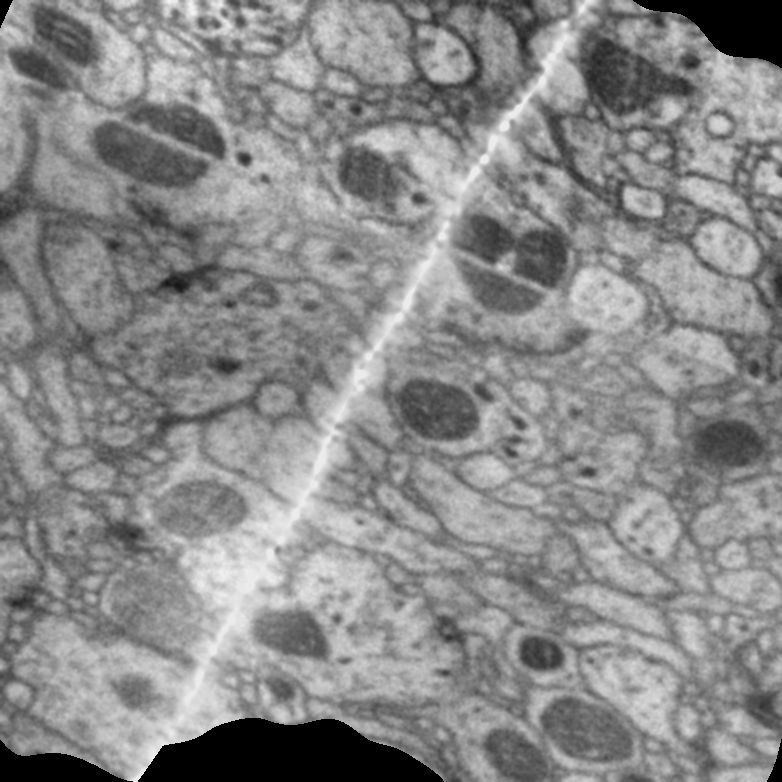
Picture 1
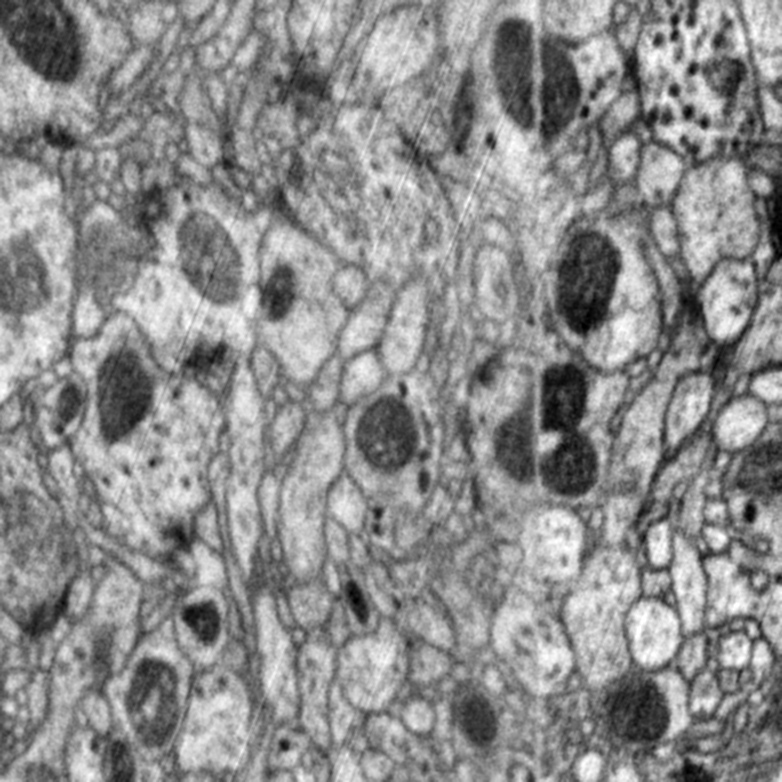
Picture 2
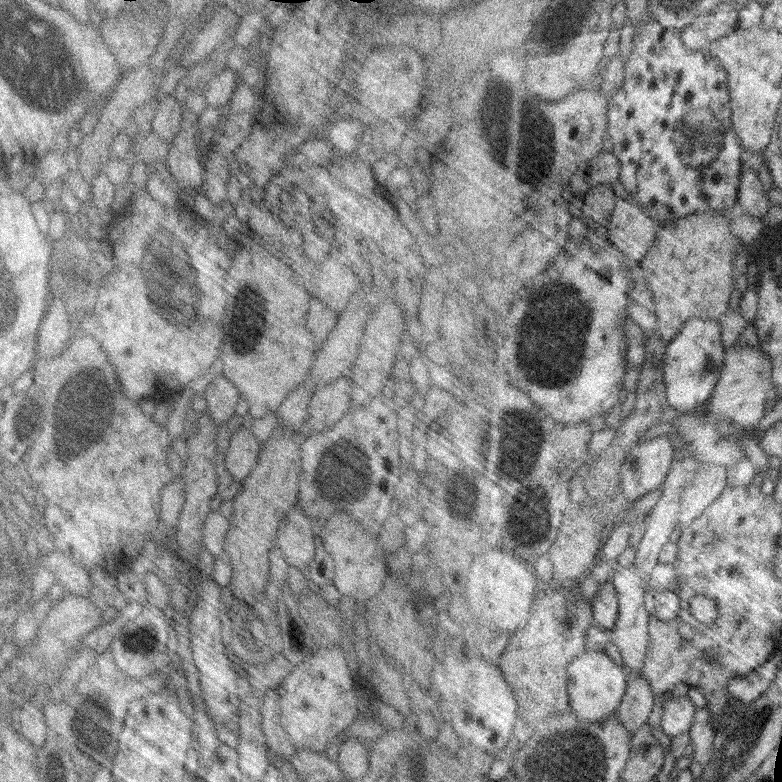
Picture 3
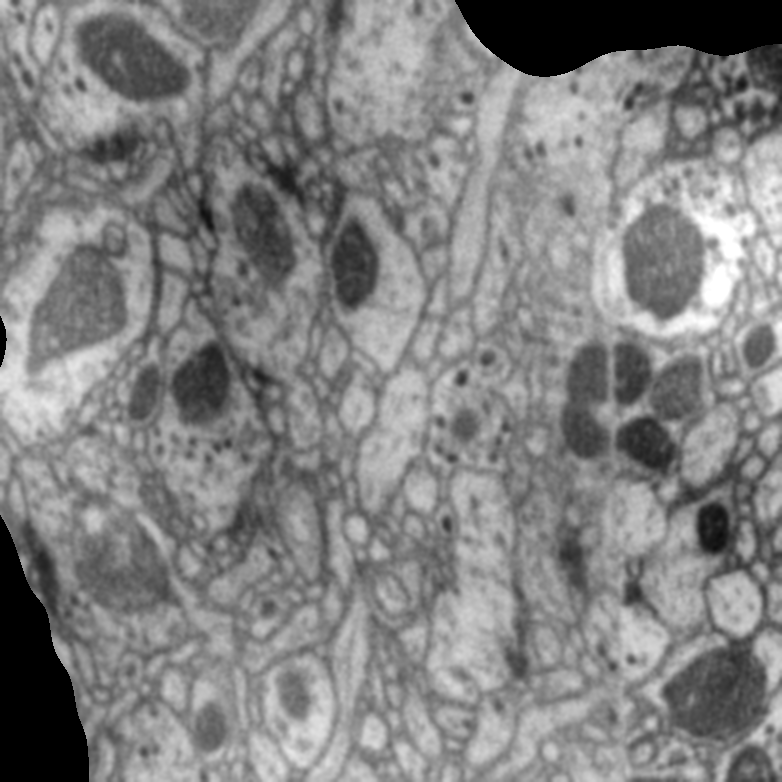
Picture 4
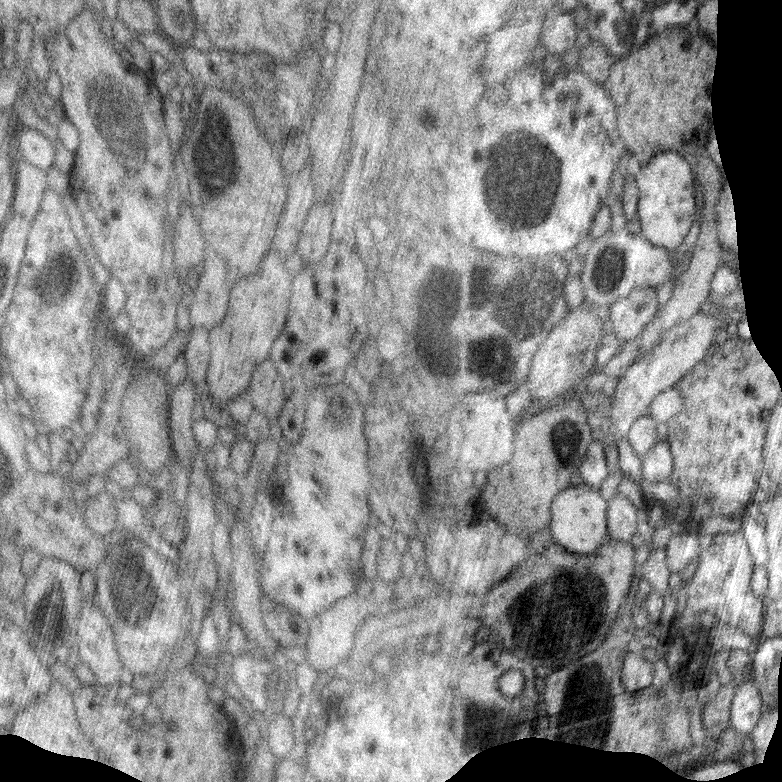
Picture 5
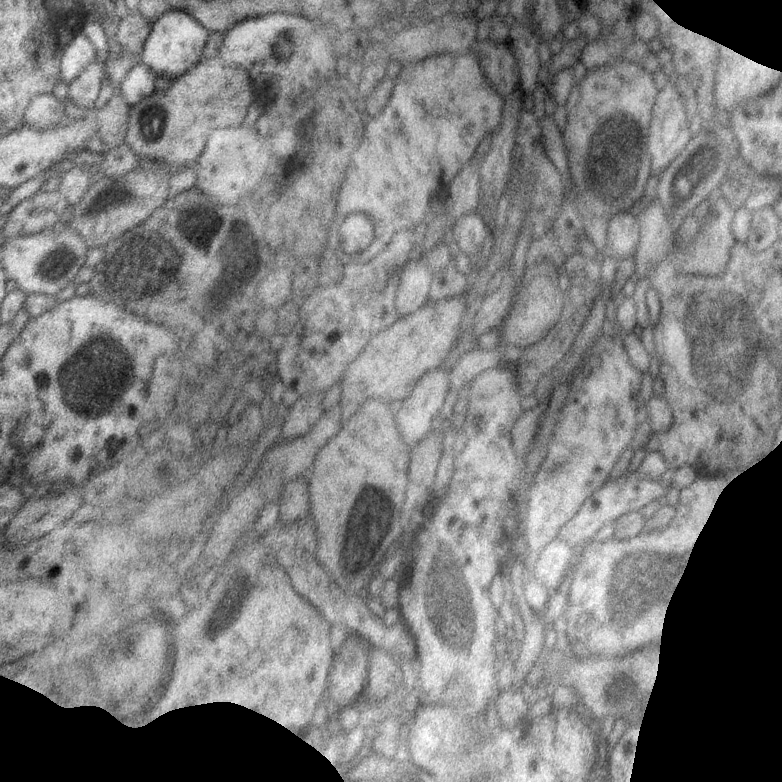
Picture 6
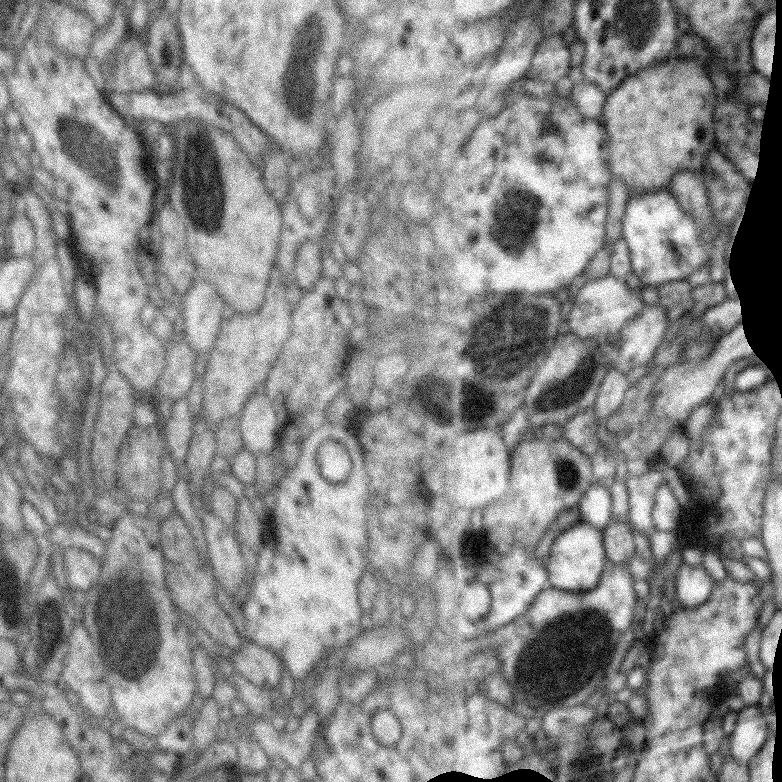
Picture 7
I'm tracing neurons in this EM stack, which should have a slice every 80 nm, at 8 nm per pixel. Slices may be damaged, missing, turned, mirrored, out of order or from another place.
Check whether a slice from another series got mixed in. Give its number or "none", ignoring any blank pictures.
none

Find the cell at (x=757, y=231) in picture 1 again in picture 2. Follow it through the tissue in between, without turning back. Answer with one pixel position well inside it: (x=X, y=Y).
(x=691, y=583)

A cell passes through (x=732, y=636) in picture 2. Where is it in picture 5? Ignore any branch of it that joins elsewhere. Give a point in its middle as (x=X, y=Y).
(x=683, y=547)

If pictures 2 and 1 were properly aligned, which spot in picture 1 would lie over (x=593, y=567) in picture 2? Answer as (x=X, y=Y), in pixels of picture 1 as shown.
(x=638, y=271)

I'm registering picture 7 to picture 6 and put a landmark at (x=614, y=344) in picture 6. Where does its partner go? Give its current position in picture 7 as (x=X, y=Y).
(x=52, y=467)

